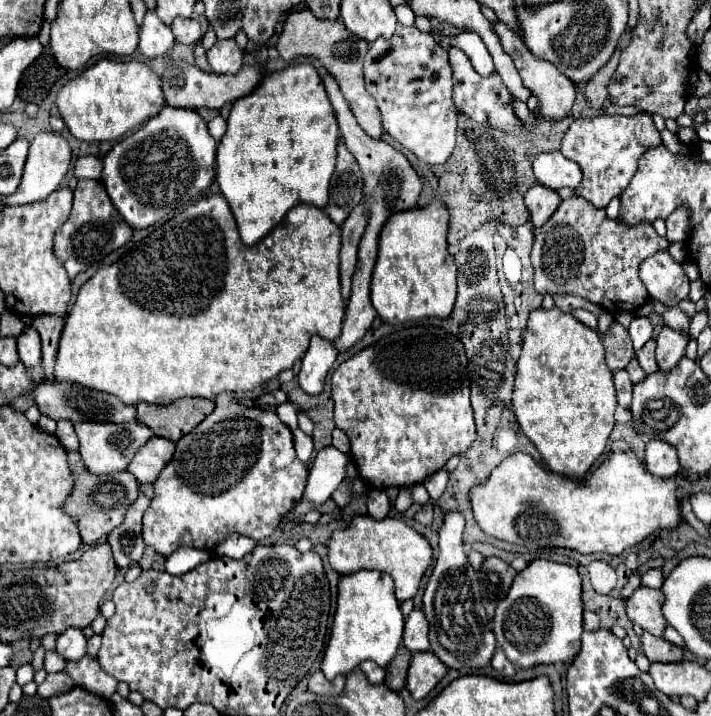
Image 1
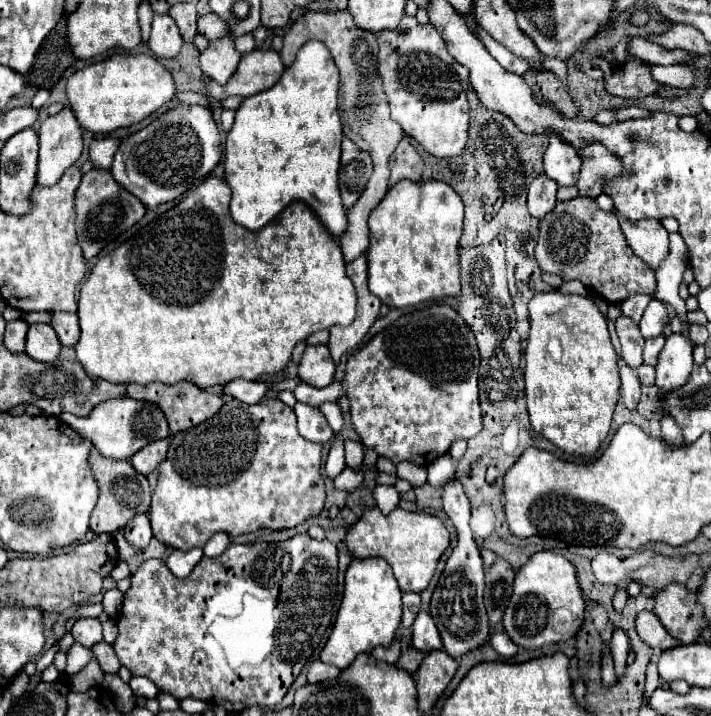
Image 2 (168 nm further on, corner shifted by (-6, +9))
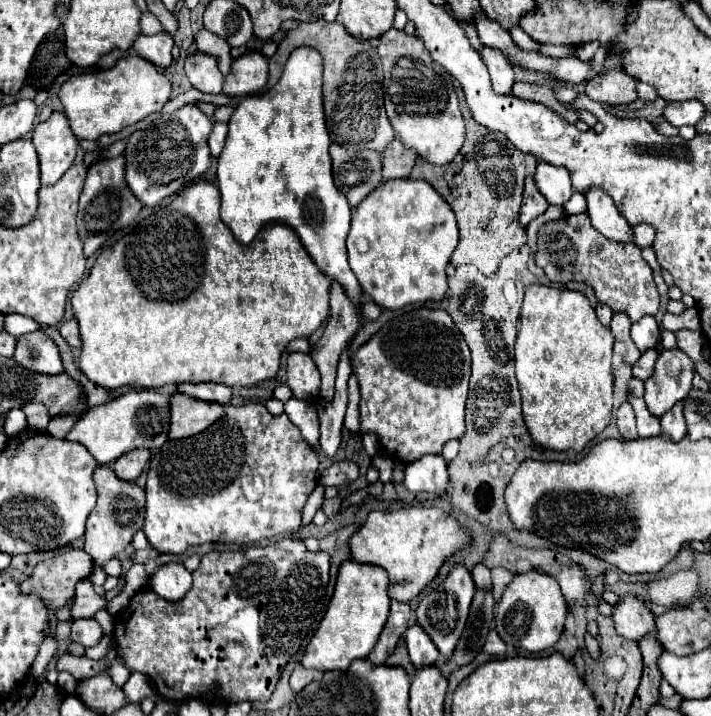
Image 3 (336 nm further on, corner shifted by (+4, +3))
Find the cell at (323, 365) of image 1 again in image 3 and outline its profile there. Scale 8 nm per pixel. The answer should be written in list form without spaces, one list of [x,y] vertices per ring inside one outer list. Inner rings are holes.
[[[294,352],[288,356],[288,386],[300,400],[316,398],[320,392],[320,375],[308,354]]]

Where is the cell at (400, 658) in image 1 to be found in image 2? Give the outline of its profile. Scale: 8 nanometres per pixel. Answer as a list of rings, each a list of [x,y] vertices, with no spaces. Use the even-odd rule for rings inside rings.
[[[406,646],[404,650],[402,650],[402,654],[400,654],[400,658],[398,658],[398,662],[396,662],[396,668],[406,668],[410,674],[414,674],[416,670],[418,670],[418,666],[420,666],[420,662],[424,660],[424,652],[420,652],[420,650],[416,650],[414,646]]]

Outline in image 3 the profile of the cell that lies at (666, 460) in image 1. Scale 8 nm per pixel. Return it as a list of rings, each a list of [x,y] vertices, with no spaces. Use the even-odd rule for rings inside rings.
[[[682,402],[674,404],[674,408],[670,408],[662,418],[660,418],[660,426],[662,426],[662,434],[668,440],[682,440],[686,436],[686,422],[682,416]]]

